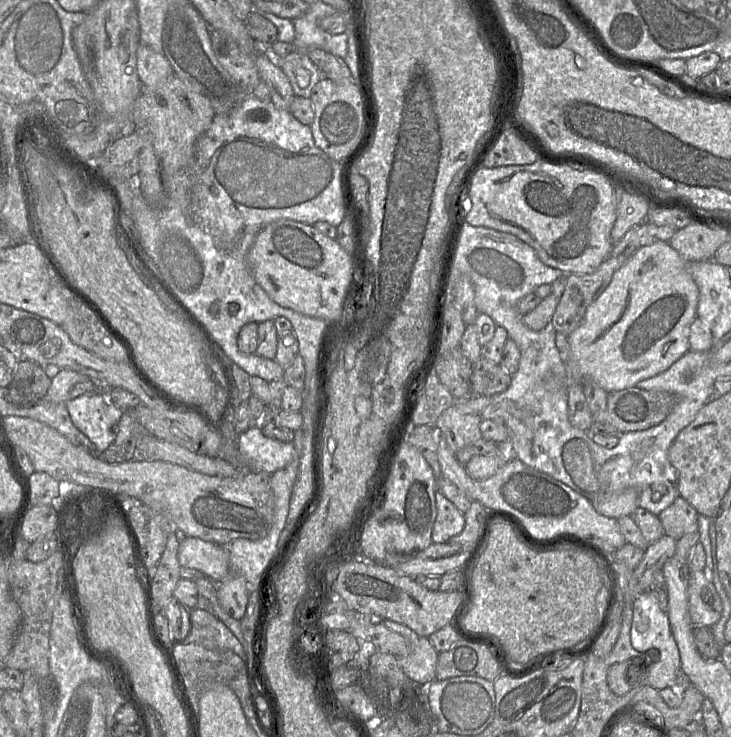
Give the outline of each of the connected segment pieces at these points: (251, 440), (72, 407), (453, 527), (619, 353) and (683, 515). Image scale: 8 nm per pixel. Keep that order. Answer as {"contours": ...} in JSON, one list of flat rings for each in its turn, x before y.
{"contours":[[[250,427,238,437,238,447,245,457,241,472,273,474,284,468,293,458,293,442,275,441,263,435,259,427]],[[106,392,85,393,65,405,72,423,94,444,97,453,113,443,123,411,108,401]],[[441,491,435,493,437,516,432,530,433,543,446,543,459,534,465,525,465,513,460,512]],[[656,242,648,246,639,247,634,252,627,262,614,273,607,288,588,306,581,324,567,336,570,354,568,360,565,362,566,388,568,387,568,383,593,382,607,393,624,390,636,386,642,380,649,379,667,370,690,350,690,326,697,317,699,289,688,272,688,262,670,246,669,242]],[[681,496,659,514,665,534,679,540,683,535,698,531,698,513]]]}

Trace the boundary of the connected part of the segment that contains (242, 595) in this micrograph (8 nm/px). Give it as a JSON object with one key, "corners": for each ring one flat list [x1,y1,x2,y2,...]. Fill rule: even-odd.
{"corners":[[230,572,228,578,217,583,217,596,222,608,234,619,241,620,248,604,248,585,240,574]]}

